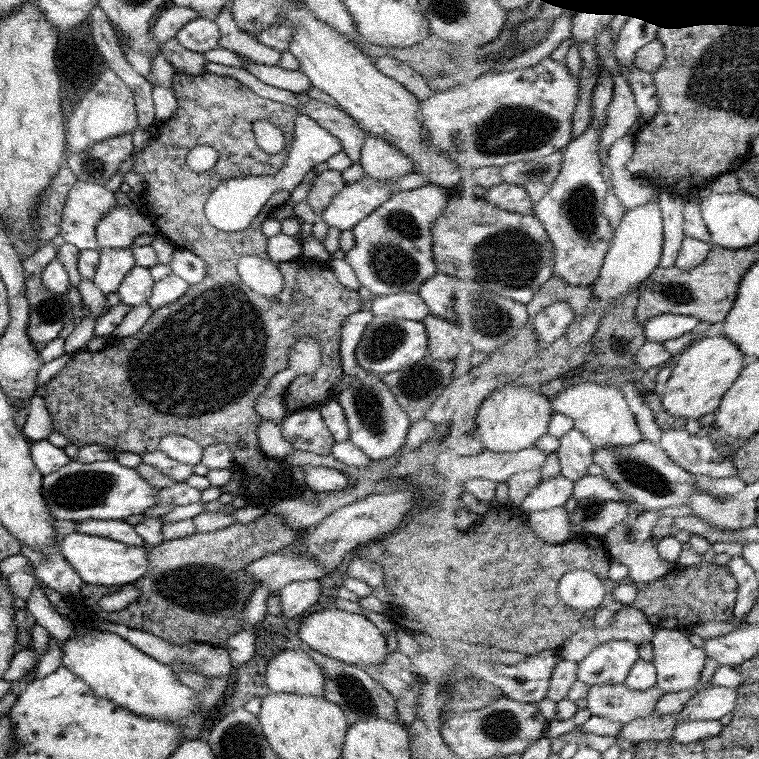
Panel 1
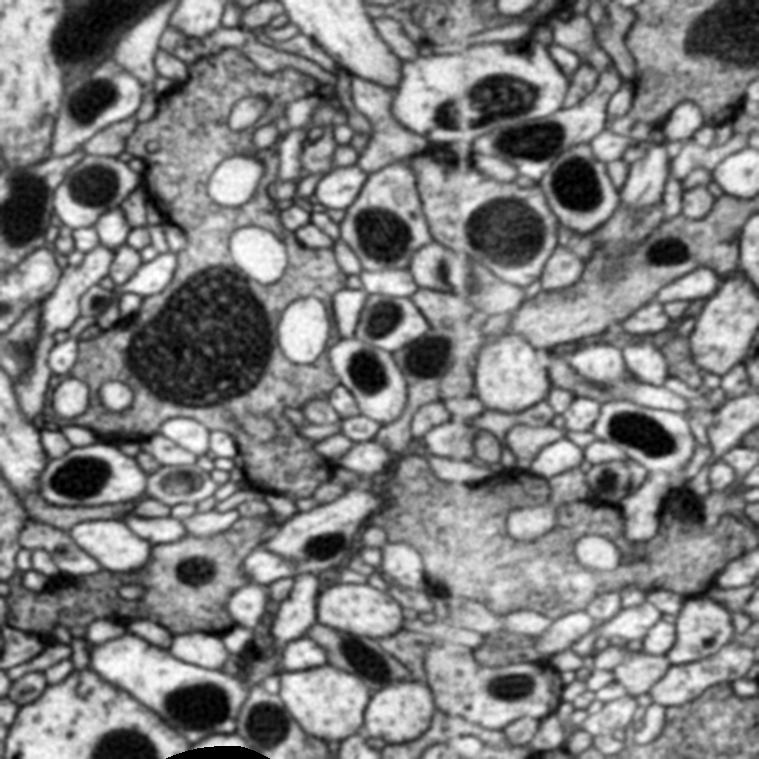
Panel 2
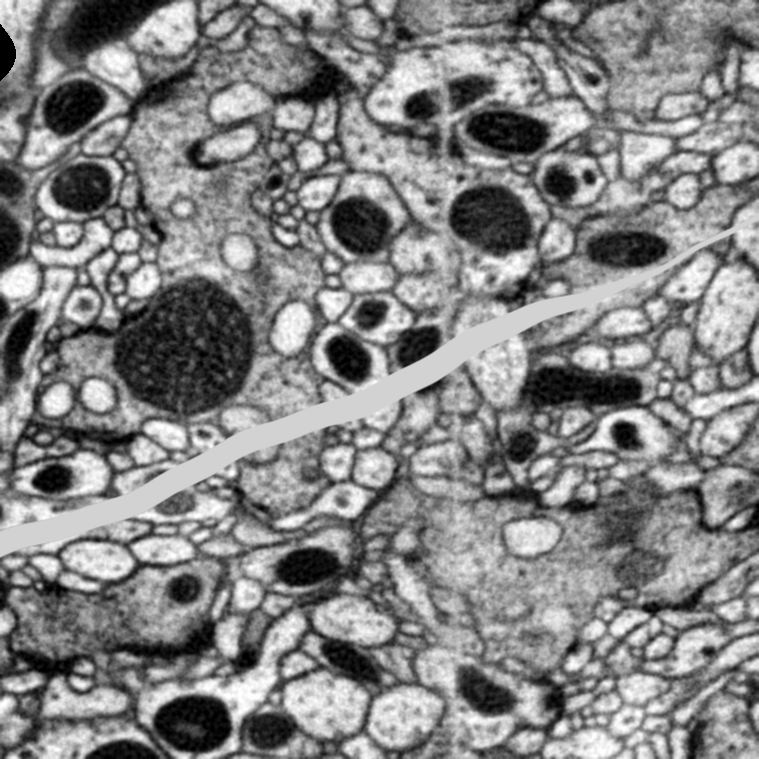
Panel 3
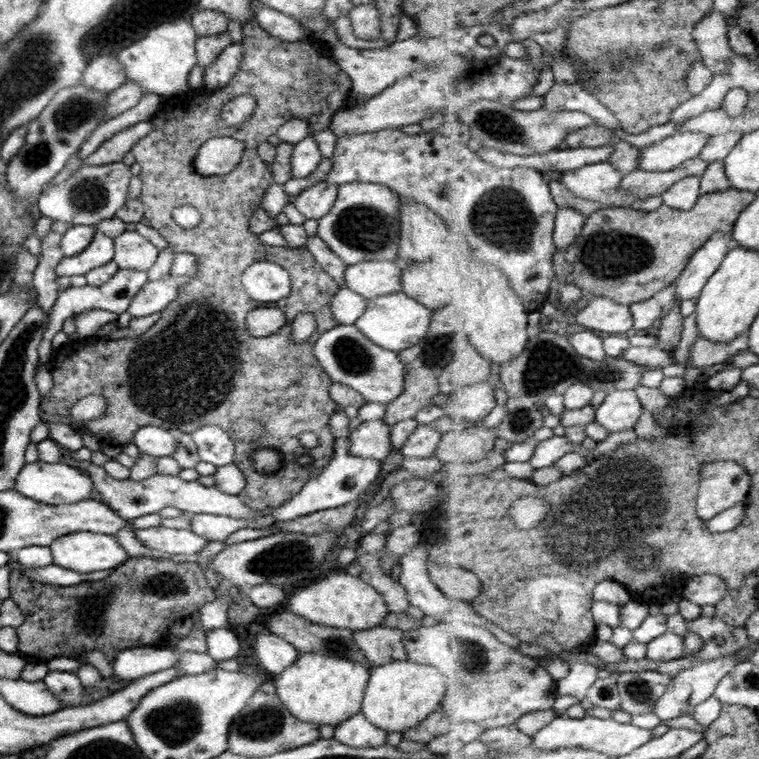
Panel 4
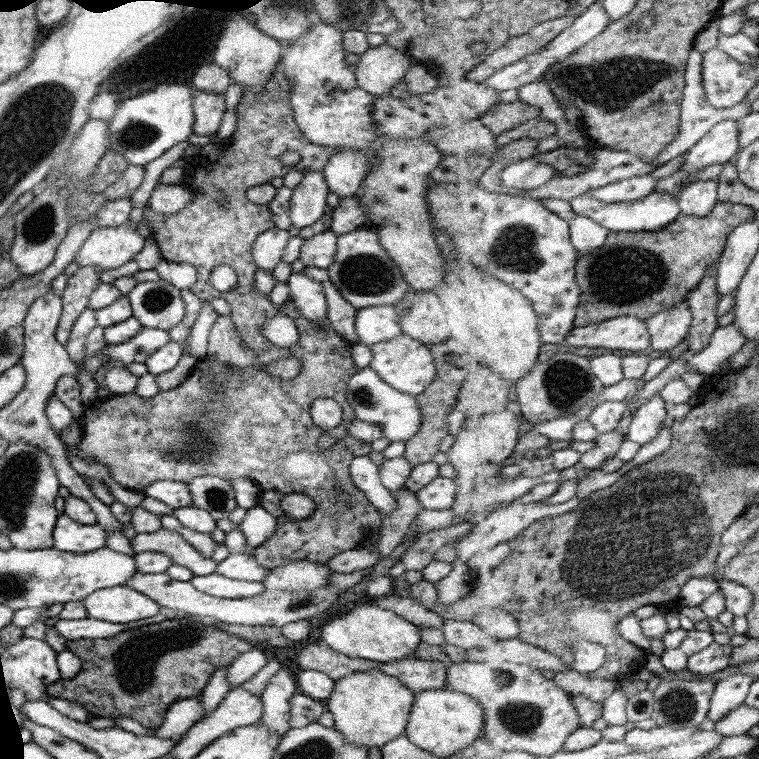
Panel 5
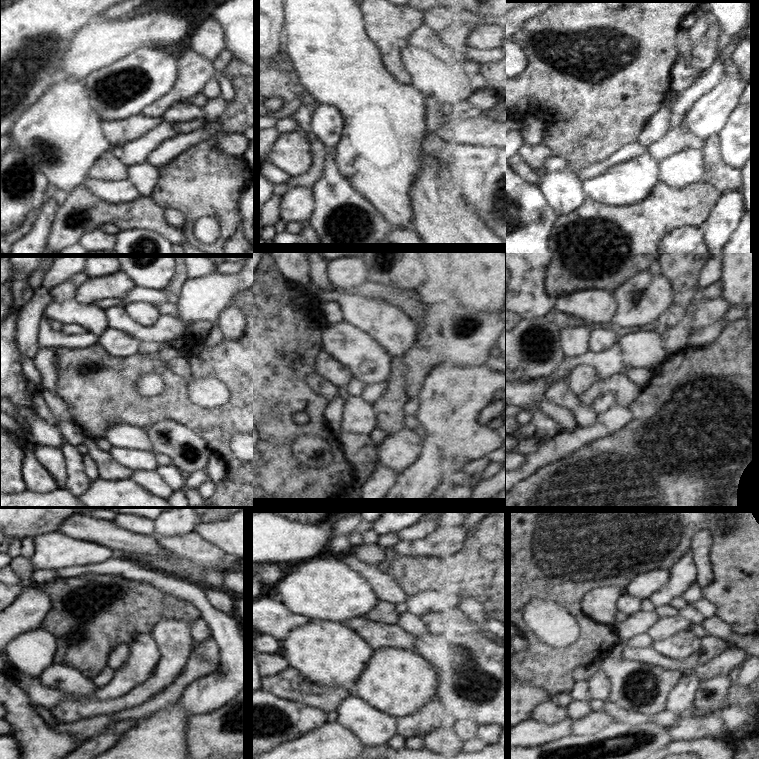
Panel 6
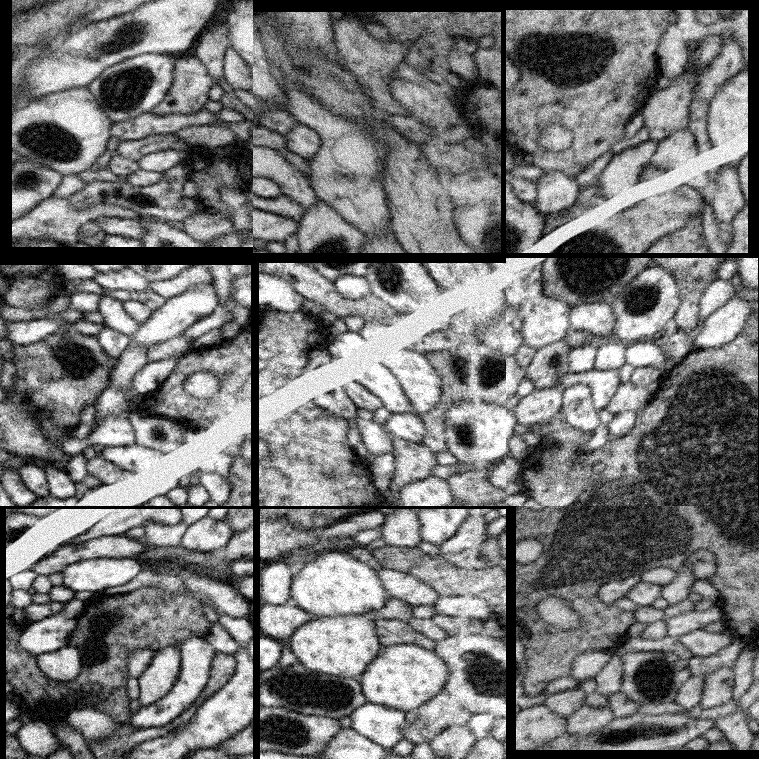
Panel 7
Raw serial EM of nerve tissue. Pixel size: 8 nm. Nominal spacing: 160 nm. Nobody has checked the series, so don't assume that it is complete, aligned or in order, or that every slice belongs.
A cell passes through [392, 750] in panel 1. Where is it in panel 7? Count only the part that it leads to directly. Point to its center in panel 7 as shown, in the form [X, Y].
[400, 676]

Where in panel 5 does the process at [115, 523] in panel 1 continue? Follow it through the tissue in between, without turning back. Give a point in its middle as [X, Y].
[214, 585]

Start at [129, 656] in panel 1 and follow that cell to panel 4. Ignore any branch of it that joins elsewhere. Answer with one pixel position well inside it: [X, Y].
[182, 724]

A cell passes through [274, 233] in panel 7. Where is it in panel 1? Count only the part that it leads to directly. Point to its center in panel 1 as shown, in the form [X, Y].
[355, 203]

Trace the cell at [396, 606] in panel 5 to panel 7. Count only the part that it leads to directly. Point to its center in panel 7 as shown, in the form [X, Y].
[397, 584]

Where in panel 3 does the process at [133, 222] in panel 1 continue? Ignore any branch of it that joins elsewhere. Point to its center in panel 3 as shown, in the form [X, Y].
[96, 234]

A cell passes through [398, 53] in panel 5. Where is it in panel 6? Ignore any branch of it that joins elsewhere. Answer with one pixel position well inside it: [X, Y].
[389, 27]

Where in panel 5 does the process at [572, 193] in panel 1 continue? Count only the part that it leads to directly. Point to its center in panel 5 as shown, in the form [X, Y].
[636, 189]

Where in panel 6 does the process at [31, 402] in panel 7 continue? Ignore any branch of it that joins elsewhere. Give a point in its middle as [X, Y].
[266, 358]

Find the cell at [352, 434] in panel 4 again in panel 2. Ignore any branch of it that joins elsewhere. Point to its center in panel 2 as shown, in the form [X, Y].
[365, 459]

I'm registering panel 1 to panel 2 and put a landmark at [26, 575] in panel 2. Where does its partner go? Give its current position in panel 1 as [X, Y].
[7, 583]

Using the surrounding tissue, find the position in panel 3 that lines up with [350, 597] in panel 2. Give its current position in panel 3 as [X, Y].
[348, 613]

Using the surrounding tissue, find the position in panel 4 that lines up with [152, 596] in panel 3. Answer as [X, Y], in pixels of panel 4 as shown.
[143, 588]

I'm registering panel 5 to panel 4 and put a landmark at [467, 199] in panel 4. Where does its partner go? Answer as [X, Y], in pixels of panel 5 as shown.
[476, 241]

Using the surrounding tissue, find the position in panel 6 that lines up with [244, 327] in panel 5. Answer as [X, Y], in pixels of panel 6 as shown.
[224, 283]

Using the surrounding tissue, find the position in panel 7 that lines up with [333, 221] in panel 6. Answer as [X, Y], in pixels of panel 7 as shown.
[326, 241]

